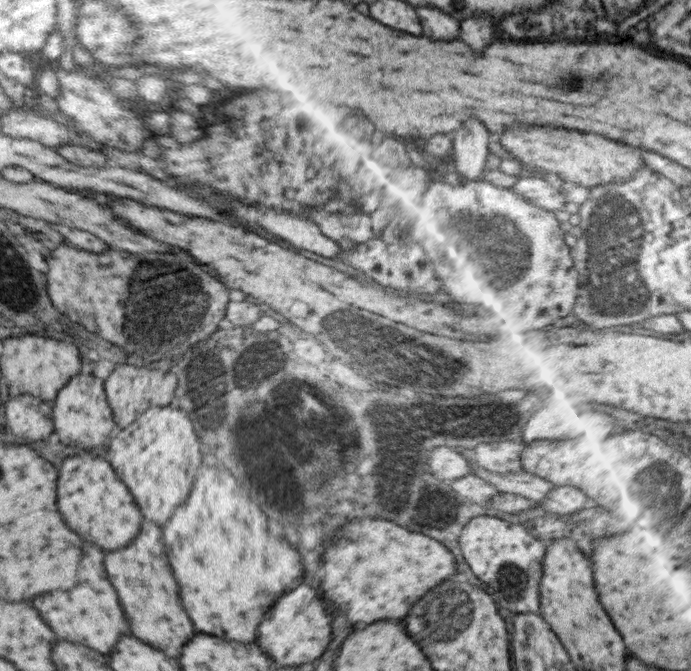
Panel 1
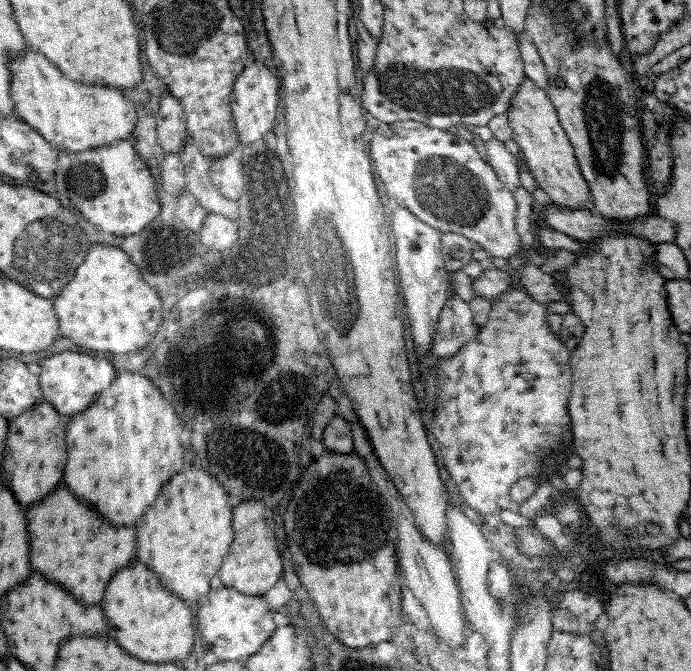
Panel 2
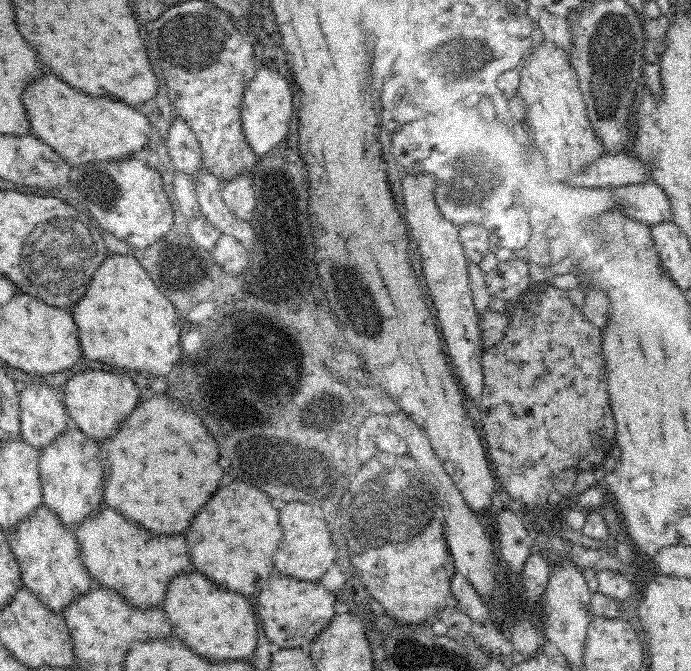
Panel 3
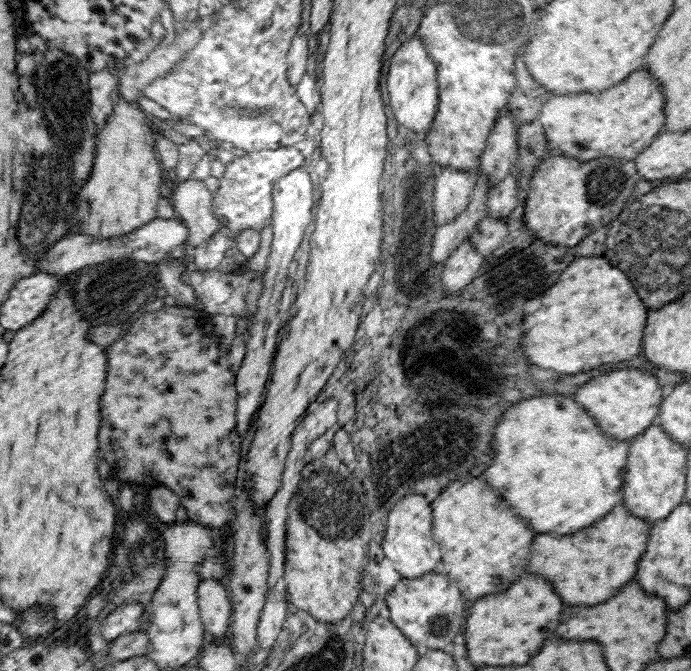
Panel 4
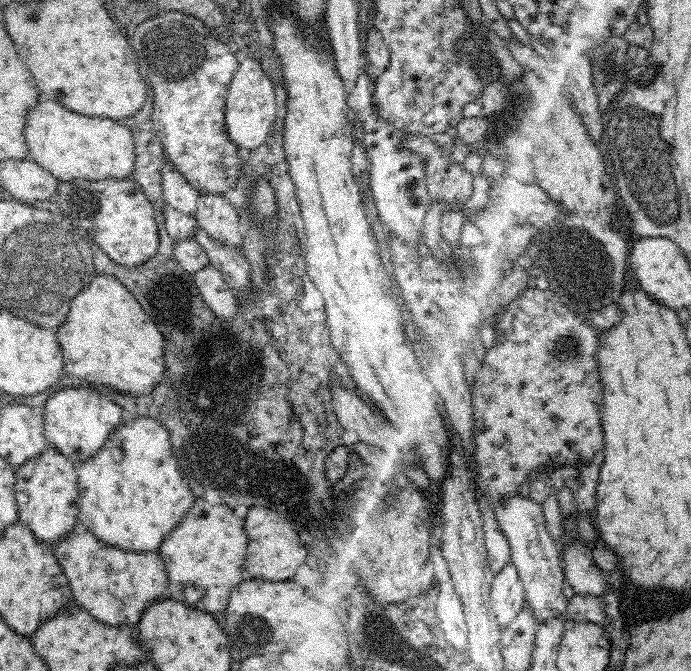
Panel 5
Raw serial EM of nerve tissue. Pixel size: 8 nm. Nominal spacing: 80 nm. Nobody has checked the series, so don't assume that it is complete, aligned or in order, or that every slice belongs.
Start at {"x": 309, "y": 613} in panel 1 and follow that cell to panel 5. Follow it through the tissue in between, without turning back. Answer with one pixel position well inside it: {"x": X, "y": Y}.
{"x": 77, "y": 421}

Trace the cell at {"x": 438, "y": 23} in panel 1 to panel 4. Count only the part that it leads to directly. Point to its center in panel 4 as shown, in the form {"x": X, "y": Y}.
{"x": 74, "y": 254}

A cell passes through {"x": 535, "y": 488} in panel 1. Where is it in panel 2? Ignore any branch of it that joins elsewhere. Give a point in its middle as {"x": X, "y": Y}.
{"x": 197, "y": 167}

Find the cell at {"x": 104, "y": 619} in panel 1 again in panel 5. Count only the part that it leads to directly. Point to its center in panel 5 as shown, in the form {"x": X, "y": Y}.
{"x": 79, "y": 650}

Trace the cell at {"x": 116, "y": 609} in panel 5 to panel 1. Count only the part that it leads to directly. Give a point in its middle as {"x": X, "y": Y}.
{"x": 147, "y": 592}

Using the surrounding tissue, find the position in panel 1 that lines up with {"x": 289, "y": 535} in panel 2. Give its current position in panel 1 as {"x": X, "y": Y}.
{"x": 152, "y": 354}

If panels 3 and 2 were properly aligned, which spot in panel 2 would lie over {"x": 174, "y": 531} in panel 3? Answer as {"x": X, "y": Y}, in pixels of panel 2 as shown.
{"x": 125, "y": 529}

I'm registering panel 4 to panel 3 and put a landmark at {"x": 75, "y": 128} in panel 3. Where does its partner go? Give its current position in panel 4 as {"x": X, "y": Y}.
{"x": 626, "y": 114}

